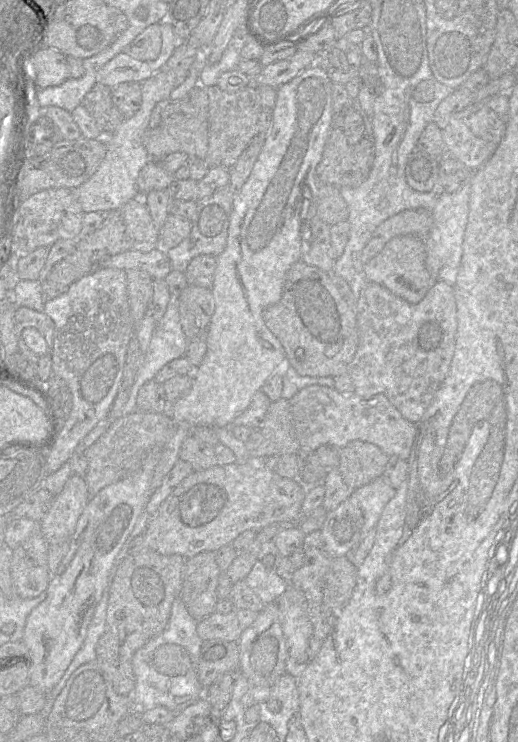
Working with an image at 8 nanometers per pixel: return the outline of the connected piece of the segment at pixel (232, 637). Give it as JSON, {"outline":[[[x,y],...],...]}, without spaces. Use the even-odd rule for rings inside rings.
{"outline":[[[235,611],[228,614],[214,612],[197,625],[197,634],[203,641],[238,642],[242,631]]]}

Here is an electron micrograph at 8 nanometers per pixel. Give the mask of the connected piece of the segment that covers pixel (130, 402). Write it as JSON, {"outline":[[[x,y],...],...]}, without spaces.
{"outline":[[[171,295],[166,311],[156,324],[148,348],[142,355],[141,365],[120,416],[137,410],[136,398],[139,389],[149,380],[154,379],[164,365],[183,357],[188,341],[179,320],[177,296]]]}

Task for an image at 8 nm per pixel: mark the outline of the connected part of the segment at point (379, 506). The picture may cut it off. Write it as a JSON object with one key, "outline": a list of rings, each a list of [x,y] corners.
{"outline":[[[378,477],[367,485],[353,490],[351,499],[356,501],[363,516],[361,539],[371,529],[375,528],[386,504],[395,495],[393,488],[385,478]]]}

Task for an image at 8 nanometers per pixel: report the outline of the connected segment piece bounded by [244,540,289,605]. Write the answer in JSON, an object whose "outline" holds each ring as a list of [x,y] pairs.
{"outline":[[[273,540],[264,543],[257,560],[244,581],[264,605],[275,602],[289,587],[277,574],[281,555]]]}

